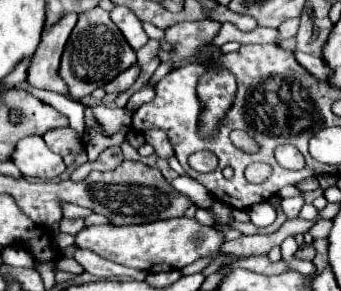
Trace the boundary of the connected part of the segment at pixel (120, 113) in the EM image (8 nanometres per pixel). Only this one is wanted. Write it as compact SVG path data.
M93 104L91 106L95 118L99 120L101 128L105 128L105 136L113 136L117 132L131 132L131 112L127 108L117 108L117 110L111 110L103 104Z

